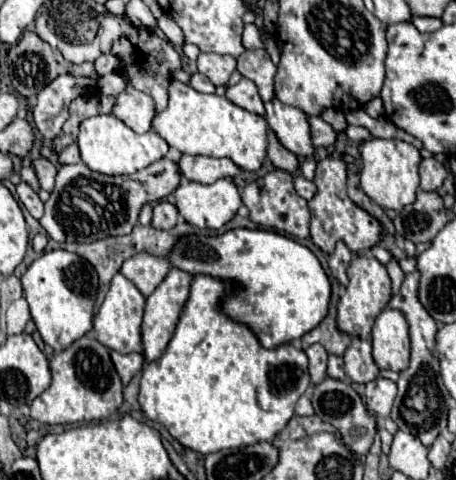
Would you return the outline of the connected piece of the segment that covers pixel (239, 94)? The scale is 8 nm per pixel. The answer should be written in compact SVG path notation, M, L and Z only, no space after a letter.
M240 79L236 85L228 87L226 89L226 99L232 101L234 105L250 111L250 113L258 113L258 115L264 115L264 105L262 105L262 99L258 95L258 89L256 85L250 81L250 79Z

